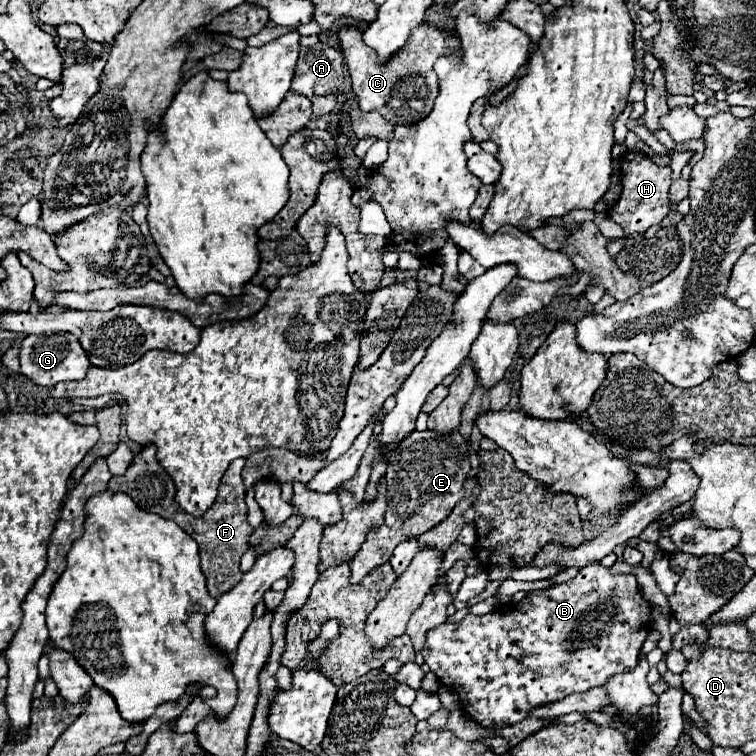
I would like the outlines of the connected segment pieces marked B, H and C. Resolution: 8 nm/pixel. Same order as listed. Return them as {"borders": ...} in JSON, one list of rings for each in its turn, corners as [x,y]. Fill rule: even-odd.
{"borders":[[[[591,561],[573,579],[541,591],[529,591],[517,605],[501,605],[499,610],[485,615],[469,613],[459,623],[443,623],[431,629],[421,655],[439,681],[459,695],[463,711],[473,721],[481,727],[499,729],[525,719],[529,709],[537,705],[599,687],[617,673],[633,671],[649,633],[649,621],[651,605],[641,595],[635,575],[619,575],[611,567]]],[[[627,153],[623,157],[623,167],[621,167],[621,197],[611,205],[609,217],[623,227],[625,237],[641,235],[645,233],[651,225],[661,223],[661,219],[669,213],[669,199],[667,191],[671,185],[671,167],[661,167],[653,163],[647,155],[643,153]]],[[[425,21],[411,31],[407,45],[403,49],[399,49],[397,53],[393,53],[393,57],[389,57],[383,63],[383,61],[379,61],[379,55],[363,43],[361,35],[363,35],[363,31],[353,25],[341,27],[341,31],[339,31],[341,51],[345,55],[345,61],[347,61],[347,67],[351,73],[353,91],[359,97],[361,111],[377,111],[395,125],[401,125],[401,123],[413,125],[413,123],[425,119],[433,109],[433,101],[435,101],[437,89],[439,89],[433,65],[441,55],[453,53],[459,47],[459,39],[449,35],[445,29]],[[401,77],[407,77],[407,85],[399,85]]]]}

